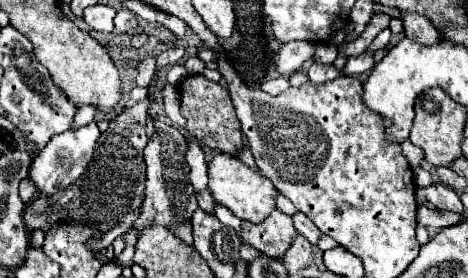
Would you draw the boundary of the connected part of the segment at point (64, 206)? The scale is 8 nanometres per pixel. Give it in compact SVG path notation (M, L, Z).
M147 99L137 105L123 109L117 117L111 119L109 129L101 133L97 141L97 153L91 159L85 173L65 189L55 191L53 195L39 195L31 205L25 207L25 225L29 231L43 229L45 233L55 225L75 223L83 227L93 227L99 233L107 233L119 225L121 217L137 211L145 199L145 117L147 117Z

